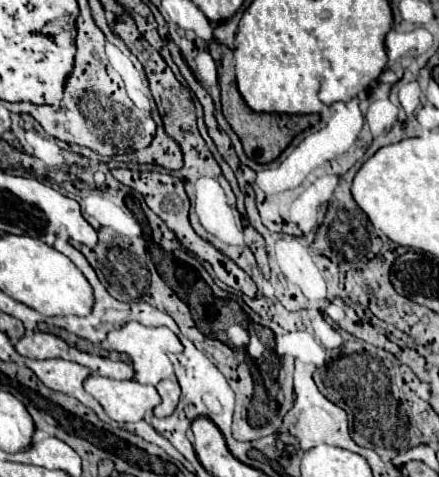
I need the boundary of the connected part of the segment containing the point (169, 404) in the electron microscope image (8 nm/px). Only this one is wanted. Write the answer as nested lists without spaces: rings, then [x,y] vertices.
[[[162,380],[158,386],[156,386],[162,402],[154,408],[154,414],[158,418],[164,418],[164,416],[170,416],[174,412],[174,408],[178,406],[178,398],[180,398],[180,386],[176,380]]]

